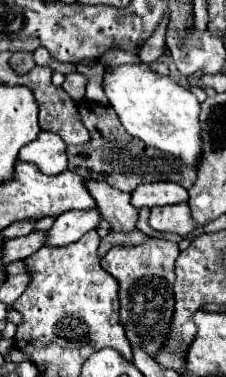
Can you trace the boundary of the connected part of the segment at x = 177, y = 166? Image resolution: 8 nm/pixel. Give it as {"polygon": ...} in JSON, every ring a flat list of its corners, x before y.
{"polygon":[[92,101,78,103,78,115,82,125,90,131,90,141,86,145,68,145,68,169,82,179,96,179,106,181,122,191,132,191,142,183,154,183,154,181,174,181,182,185,184,189,190,189,196,181,196,169,190,165,184,165,178,157,162,153,158,149,148,147,146,143,130,137,126,129,122,129,122,123,118,121,118,115,110,105,96,105]]}

